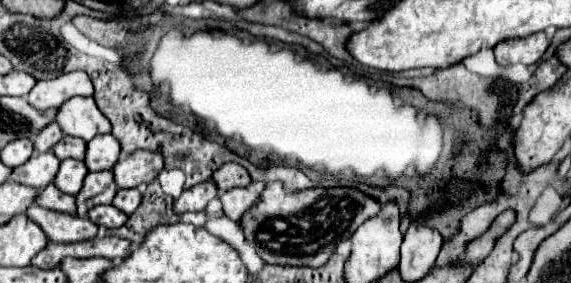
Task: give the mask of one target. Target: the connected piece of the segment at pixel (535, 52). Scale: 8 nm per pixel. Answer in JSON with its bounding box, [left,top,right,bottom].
[493,32,549,64]

